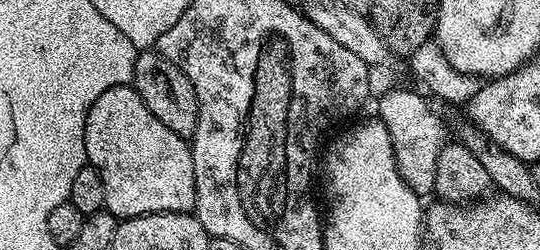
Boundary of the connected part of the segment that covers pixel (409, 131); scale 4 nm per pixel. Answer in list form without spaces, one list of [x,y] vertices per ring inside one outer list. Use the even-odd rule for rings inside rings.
[[[418,89],[415,90],[389,91],[379,102],[377,118],[385,124],[385,128],[389,128],[393,154],[405,184],[413,193],[426,196],[434,191],[437,156],[441,148],[448,145],[449,137],[447,138],[447,126],[443,123],[442,116],[418,94]]]

